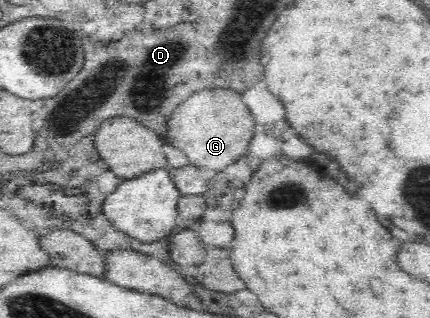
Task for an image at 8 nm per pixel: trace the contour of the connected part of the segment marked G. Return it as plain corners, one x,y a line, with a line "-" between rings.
203,89
193,93
187,101
183,101
171,115
169,119
169,133
167,133
167,143
178,147
184,151
191,164
203,167
211,174
223,172
230,163
235,163
241,156
246,155
256,128
256,121
243,103
241,95
231,89

